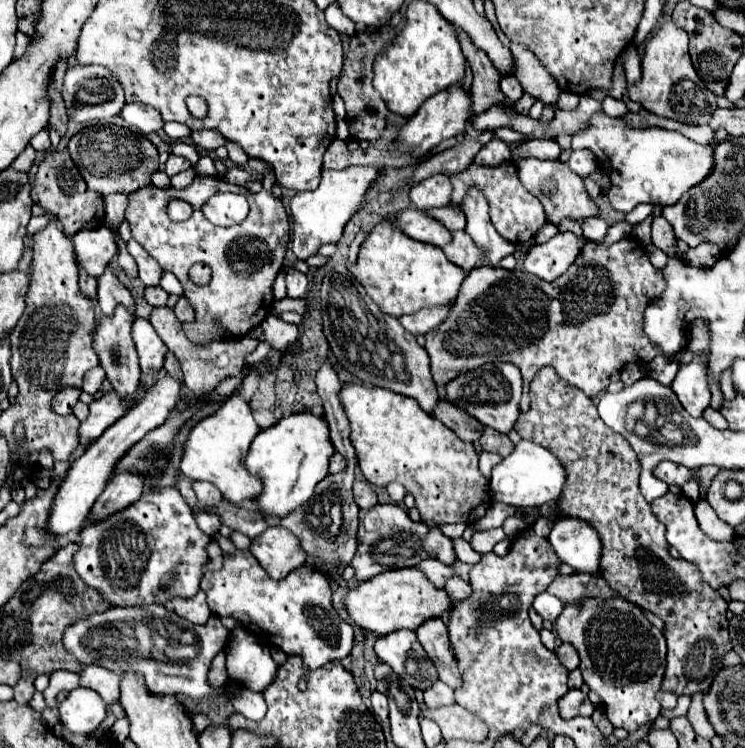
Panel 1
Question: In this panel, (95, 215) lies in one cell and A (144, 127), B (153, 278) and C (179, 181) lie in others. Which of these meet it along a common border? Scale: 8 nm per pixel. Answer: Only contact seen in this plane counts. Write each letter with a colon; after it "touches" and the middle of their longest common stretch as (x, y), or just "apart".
A: apart
B: apart
C: apart

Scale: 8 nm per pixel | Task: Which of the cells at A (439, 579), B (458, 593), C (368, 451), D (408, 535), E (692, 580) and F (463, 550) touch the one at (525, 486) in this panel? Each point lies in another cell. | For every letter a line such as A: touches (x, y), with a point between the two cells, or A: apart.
A: apart
B: apart
C: touches (489, 491)
D: apart
E: touches (554, 456)
F: apart

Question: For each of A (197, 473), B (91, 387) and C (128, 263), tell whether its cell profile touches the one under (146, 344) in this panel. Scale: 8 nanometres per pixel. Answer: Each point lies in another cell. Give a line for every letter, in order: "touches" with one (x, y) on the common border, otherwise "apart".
A: apart
B: apart
C: apart

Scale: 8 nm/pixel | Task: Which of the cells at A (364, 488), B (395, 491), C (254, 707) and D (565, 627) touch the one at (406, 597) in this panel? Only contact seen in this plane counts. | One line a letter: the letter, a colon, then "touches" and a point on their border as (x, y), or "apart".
A: apart
B: apart
C: apart
D: apart

